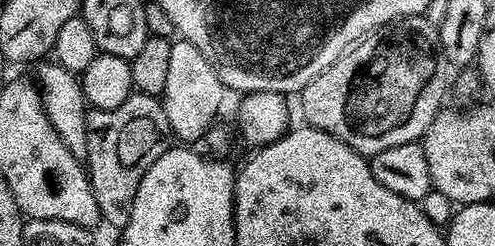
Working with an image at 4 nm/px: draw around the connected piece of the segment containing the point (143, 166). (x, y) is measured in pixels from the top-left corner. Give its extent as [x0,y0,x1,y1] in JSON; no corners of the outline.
[84,91,172,230]

